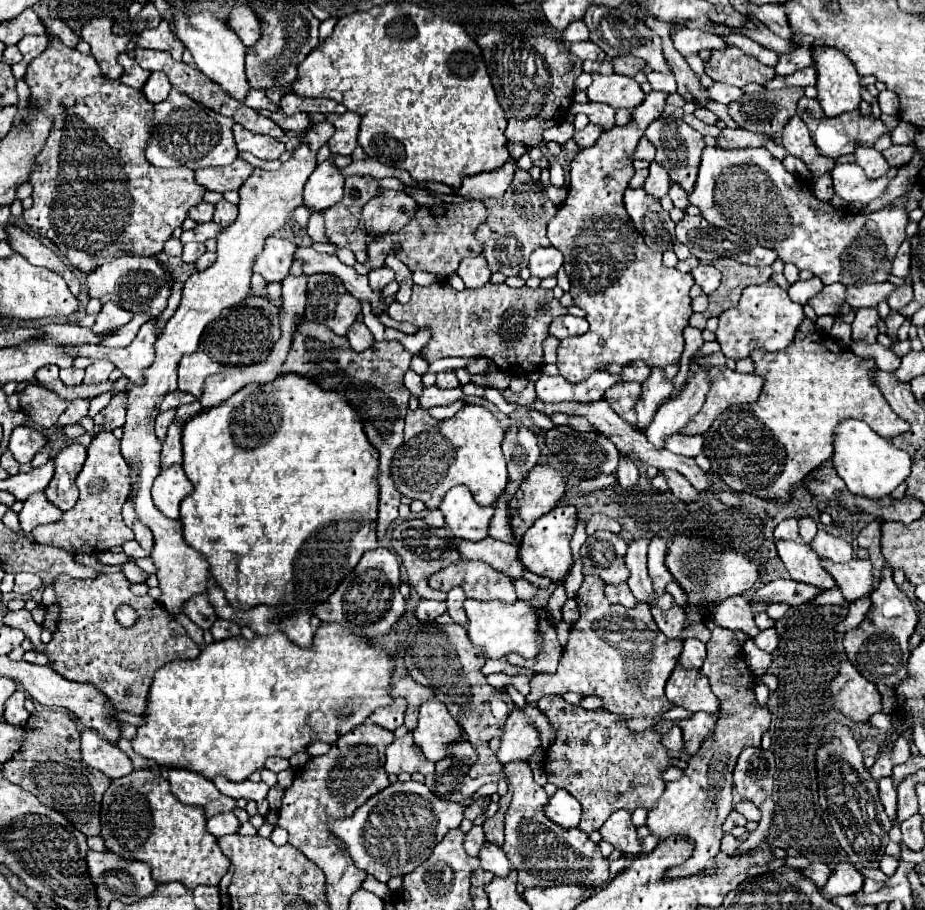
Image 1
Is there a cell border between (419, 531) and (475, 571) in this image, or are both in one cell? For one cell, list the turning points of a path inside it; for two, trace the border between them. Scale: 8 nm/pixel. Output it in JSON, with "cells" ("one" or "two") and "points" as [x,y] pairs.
{"cells":"two","points":[[446,593],[434,589],[428,583],[429,578],[435,572],[462,559]]}

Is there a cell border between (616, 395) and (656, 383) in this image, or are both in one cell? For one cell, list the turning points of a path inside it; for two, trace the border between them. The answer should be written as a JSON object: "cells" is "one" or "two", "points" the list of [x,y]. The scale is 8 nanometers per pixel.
{"cells":"two","points":[[634,426],[636,424],[635,404],[637,404],[639,398],[641,397],[641,383]]}

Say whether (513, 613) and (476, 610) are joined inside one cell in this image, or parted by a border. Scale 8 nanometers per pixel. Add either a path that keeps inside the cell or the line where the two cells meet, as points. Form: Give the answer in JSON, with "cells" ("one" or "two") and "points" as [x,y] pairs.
{"cells":"one","points":[[495,616]]}

